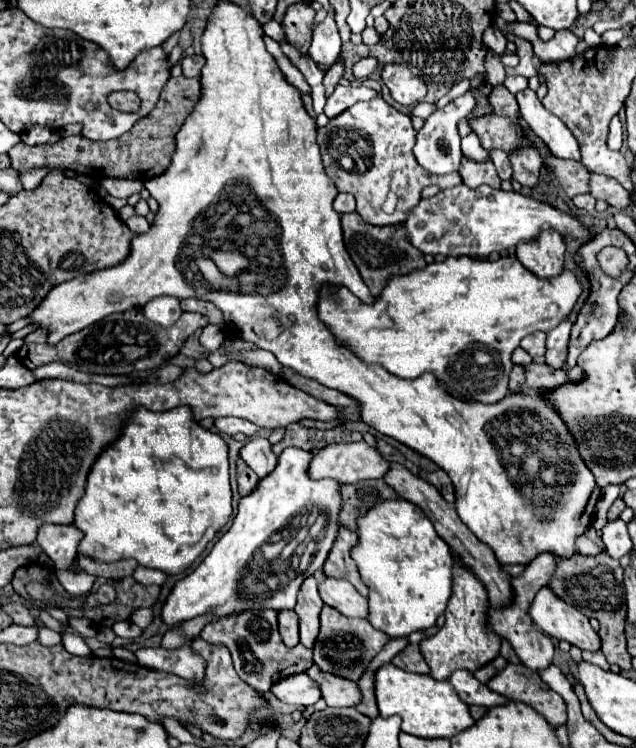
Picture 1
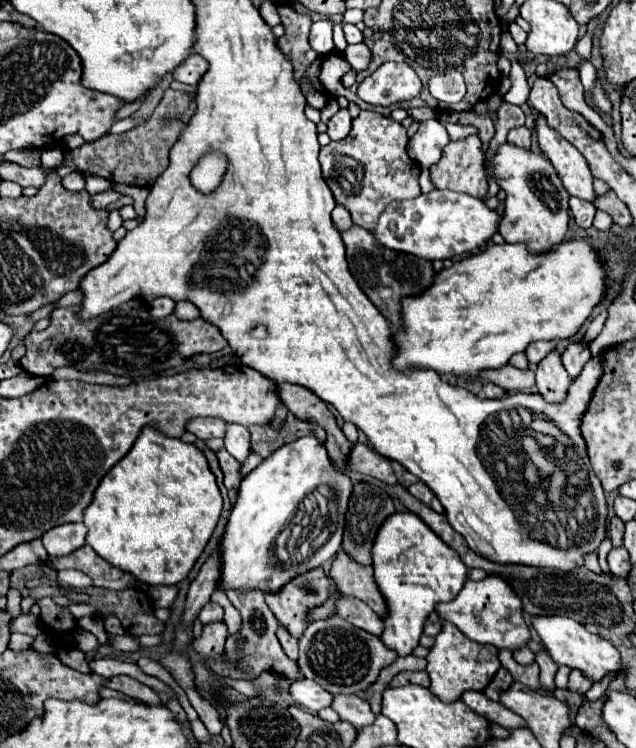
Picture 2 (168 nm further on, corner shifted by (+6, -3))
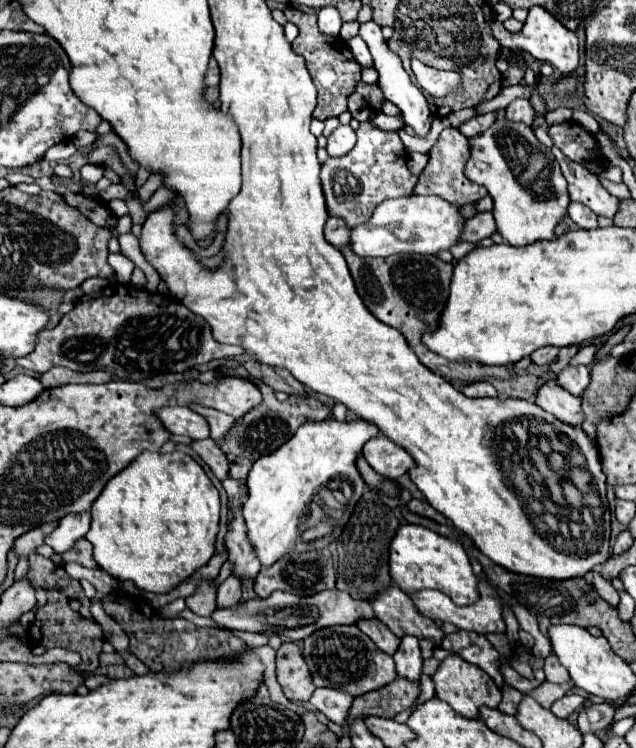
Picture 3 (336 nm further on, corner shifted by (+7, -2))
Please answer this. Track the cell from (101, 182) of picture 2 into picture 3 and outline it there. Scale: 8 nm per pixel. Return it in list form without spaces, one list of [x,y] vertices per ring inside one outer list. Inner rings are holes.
[[[87,163],[87,165],[83,165],[83,169],[81,169],[81,177],[83,177],[85,181],[97,183],[97,181],[103,177],[103,167],[93,165],[93,163]]]

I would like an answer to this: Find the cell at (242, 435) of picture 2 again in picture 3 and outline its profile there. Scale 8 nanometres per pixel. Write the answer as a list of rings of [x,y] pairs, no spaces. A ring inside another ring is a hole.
[[[191,403],[189,409],[193,409],[195,413],[203,415],[209,423],[209,429],[211,429],[211,437],[217,439],[221,437],[221,433],[225,433],[225,429],[229,429],[229,425],[233,425],[233,417],[217,411],[217,409],[211,409],[211,407],[205,407],[205,405],[197,405],[197,403]]]

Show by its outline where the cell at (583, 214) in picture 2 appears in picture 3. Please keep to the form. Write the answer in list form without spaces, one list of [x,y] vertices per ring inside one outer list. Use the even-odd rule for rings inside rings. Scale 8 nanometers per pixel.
[[[571,203],[569,209],[567,209],[569,217],[581,227],[581,229],[595,229],[597,227],[597,215],[585,207],[585,205],[577,205],[577,203]]]

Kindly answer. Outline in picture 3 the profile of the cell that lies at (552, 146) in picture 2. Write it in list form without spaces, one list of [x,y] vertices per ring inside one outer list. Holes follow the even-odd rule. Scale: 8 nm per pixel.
[[[557,147],[551,149],[561,165],[561,173],[567,179],[567,191],[571,203],[587,205],[595,215],[615,217],[619,211],[619,199],[609,195],[609,191],[599,183],[599,177],[587,171],[581,163],[569,161]]]

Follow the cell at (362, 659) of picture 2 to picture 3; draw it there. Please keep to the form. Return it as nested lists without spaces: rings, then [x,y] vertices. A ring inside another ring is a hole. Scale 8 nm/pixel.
[[[355,625],[319,629],[313,637],[303,641],[303,659],[309,665],[313,683],[317,687],[333,687],[351,693],[353,697],[381,689],[395,677],[395,661],[387,653],[381,653],[373,641],[361,633]]]

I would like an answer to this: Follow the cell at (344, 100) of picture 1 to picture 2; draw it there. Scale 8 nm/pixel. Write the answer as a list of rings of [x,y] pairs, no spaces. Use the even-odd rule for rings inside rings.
[[[340,108],[330,120],[328,120],[328,136],[332,140],[342,140],[348,136],[350,132],[350,122],[352,122],[352,116],[348,112],[348,108]]]

